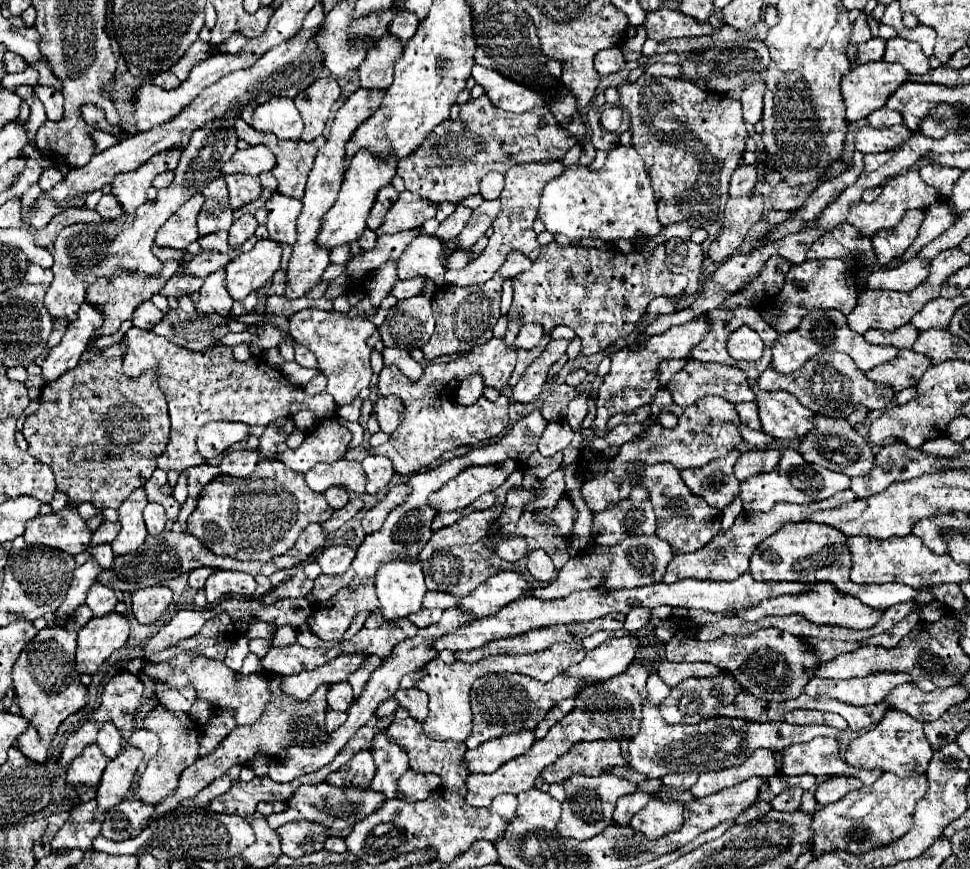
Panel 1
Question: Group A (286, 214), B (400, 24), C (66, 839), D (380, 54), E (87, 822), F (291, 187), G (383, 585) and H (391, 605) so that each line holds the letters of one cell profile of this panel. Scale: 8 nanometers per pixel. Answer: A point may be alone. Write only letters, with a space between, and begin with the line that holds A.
A
B
C E
D
F
G H

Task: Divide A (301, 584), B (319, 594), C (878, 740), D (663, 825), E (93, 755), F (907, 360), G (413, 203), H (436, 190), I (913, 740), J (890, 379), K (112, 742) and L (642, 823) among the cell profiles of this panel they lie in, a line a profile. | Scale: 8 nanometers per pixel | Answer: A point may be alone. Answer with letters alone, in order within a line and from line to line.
A
B
C I
D L
E
F J
G
H
K

